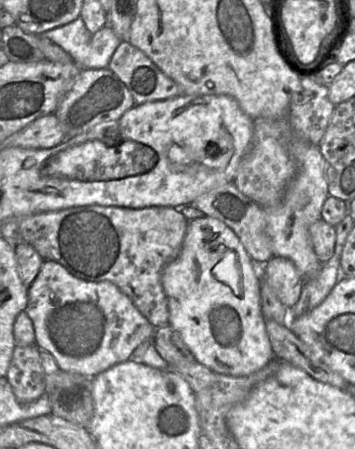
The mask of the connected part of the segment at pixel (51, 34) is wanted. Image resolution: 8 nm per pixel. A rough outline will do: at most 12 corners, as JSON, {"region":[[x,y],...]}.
{"region":[[80,16],[42,35],[81,69],[107,68],[121,43]]}

